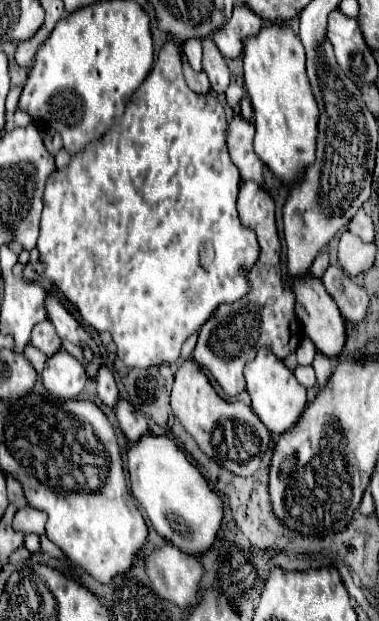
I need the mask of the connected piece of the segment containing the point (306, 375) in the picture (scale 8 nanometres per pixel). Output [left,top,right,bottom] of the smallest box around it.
[295,366,315,388]

